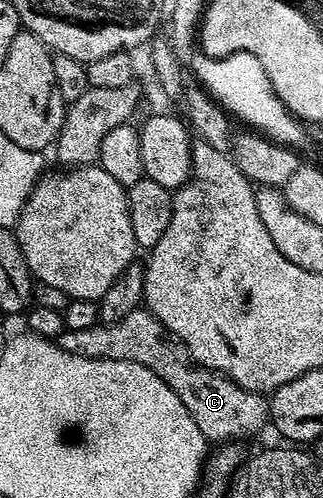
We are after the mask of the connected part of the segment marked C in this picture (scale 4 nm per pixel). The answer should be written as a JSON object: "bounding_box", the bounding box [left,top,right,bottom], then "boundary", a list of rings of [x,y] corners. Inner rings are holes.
{"bounding_box":[59,308,269,444],"boundary":[[[139,308],[135,312],[127,312],[127,316],[123,316],[123,320],[119,320],[118,322],[106,322],[93,327],[83,328],[81,331],[66,329],[59,338],[59,345],[75,356],[87,356],[88,358],[94,358],[95,360],[127,360],[128,362],[134,362],[135,364],[143,364],[143,368],[151,368],[151,372],[155,372],[155,376],[162,378],[163,381],[173,389],[175,396],[179,396],[179,400],[183,400],[183,408],[187,408],[187,412],[191,412],[191,420],[195,420],[195,424],[199,424],[199,432],[203,432],[203,436],[210,443],[229,444],[234,440],[241,440],[237,438],[249,438],[252,434],[259,433],[269,422],[269,403],[260,393],[258,393],[258,391],[244,390],[242,386],[235,384],[230,378],[226,378],[224,374],[218,374],[217,371],[209,370],[206,366],[198,366],[197,363],[193,361],[193,357],[189,355],[189,351],[186,350],[180,342],[171,337],[169,331],[165,329],[162,322],[160,322],[160,320],[158,320],[158,318],[156,318],[147,308]]]}

